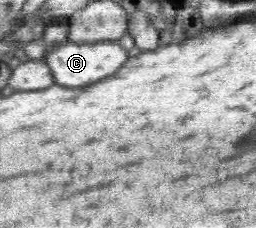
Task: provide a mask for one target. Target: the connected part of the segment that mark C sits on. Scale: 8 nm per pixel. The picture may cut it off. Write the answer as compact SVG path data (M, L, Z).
M119 40L94 43L68 41L57 49L51 50L51 53L45 57L45 61L52 71L52 77L56 84L64 85L64 87L84 87L84 85L90 85L104 77L114 75L118 69L123 67L128 58L128 50L122 47Z

